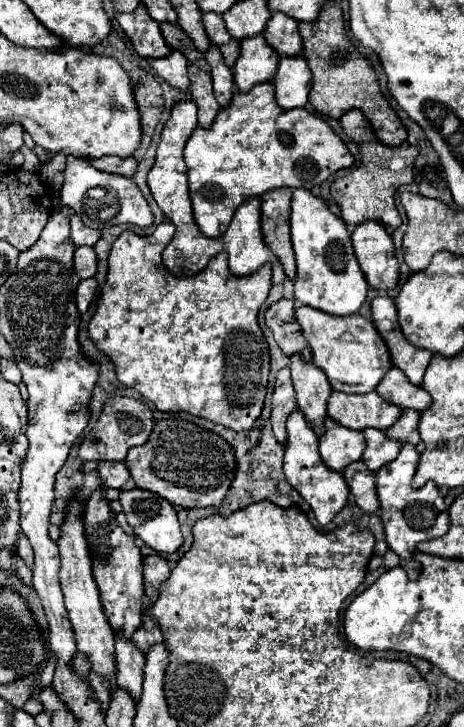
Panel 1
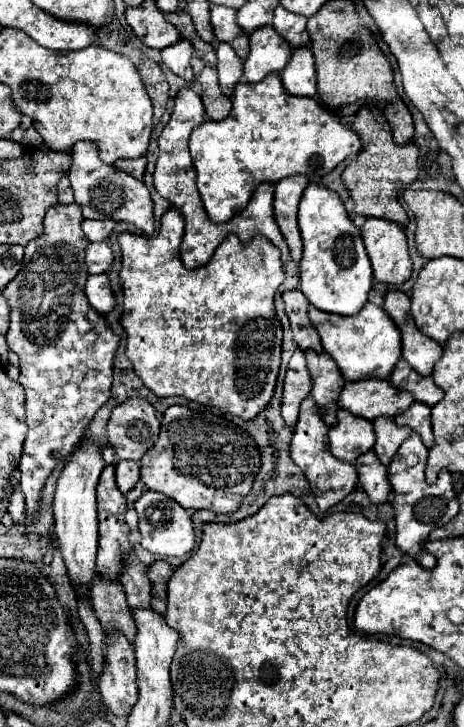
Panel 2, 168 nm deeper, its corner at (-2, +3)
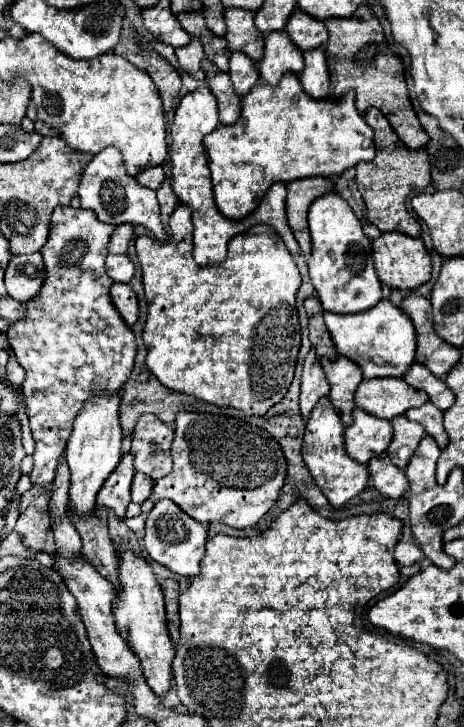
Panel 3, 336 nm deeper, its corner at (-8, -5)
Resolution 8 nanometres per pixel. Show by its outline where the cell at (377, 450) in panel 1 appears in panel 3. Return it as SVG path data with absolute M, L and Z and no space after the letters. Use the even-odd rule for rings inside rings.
M403 415L391 419L391 425L393 425L393 439L391 439L391 445L387 447L387 455L393 461L393 465L403 469L407 467L425 431L421 425L407 421Z

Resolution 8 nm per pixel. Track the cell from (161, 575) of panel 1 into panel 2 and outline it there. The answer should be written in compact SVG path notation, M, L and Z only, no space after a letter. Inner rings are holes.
M157 561L149 567L149 581L151 581L151 607L159 613L165 615L167 607L167 581L173 575L173 567L165 561Z

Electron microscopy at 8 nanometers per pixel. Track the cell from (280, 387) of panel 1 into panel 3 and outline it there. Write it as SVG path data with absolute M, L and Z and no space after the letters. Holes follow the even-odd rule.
M309 351L303 363L303 375L301 375L301 395L299 395L299 411L301 417L307 419L315 403L327 395L329 383L323 375L323 369L319 367L319 359L315 351Z

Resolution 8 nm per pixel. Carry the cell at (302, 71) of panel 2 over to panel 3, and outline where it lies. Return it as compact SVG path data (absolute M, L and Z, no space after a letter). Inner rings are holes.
M323 47L315 51L303 53L305 67L299 73L299 81L303 91L313 99L325 99L329 95L329 79L327 79L327 63L323 59Z

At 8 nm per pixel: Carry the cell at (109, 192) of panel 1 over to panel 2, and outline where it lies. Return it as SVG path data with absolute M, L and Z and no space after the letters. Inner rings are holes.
M81 141L73 147L73 167L69 171L69 181L75 191L75 201L83 207L85 219L113 219L113 221L127 221L139 227L143 233L155 233L153 221L153 201L149 189L143 181L133 179L125 171L119 171L115 165L107 165L99 159L97 143Z

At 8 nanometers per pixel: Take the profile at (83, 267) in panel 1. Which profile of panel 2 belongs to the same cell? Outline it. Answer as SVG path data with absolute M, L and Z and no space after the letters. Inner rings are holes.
M91 243L85 251L85 263L89 273L107 273L113 265L113 249L109 243Z

